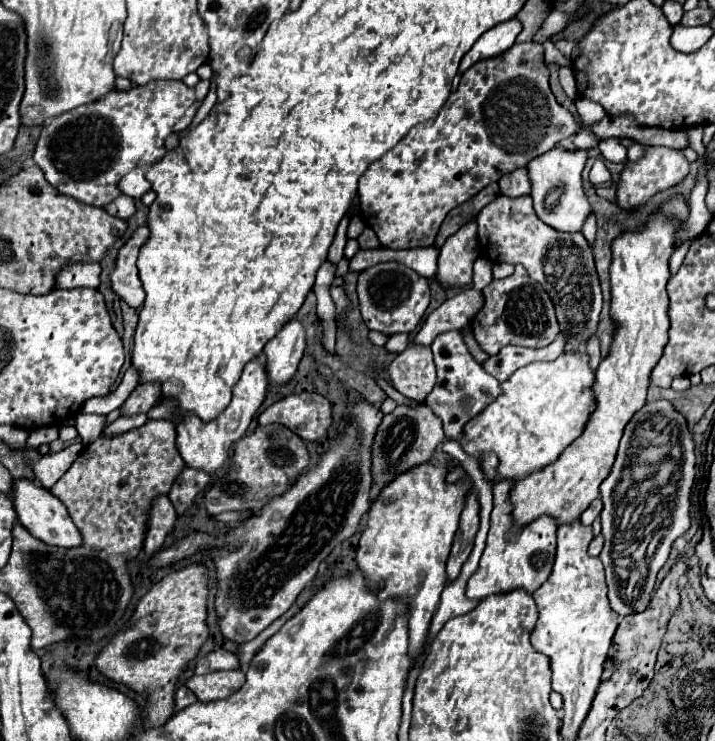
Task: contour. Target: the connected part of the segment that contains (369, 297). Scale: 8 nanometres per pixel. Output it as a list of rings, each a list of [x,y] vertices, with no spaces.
[[[395,261],[379,263],[373,265],[359,275],[357,283],[357,293],[359,293],[359,307],[363,321],[367,323],[369,329],[381,331],[385,335],[395,335],[395,333],[411,333],[417,323],[421,321],[425,309],[429,307],[431,293],[429,293],[429,283],[425,277],[415,273],[413,269],[399,265]]]

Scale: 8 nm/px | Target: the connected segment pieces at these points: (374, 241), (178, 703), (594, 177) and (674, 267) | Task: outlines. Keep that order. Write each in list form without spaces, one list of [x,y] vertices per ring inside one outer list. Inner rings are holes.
[[[365,227],[365,231],[359,235],[359,245],[361,249],[373,249],[373,247],[381,247],[375,231],[371,227]]]
[[[181,685],[181,687],[177,689],[177,693],[175,693],[175,711],[183,709],[183,707],[187,707],[187,705],[195,703],[195,701],[197,701],[195,693],[187,691],[187,687],[185,687],[185,685]]]
[[[593,167],[591,173],[589,173],[589,181],[591,181],[593,185],[607,183],[607,181],[611,181],[611,173],[609,173],[607,167]]]
[[[692,238],[692,239],[684,242],[680,247],[675,249],[675,251],[669,261],[669,270],[670,270],[671,276],[675,275],[675,273],[677,273],[677,271],[679,270],[679,267],[681,266],[681,264],[690,248],[690,245],[693,243],[693,241],[695,239],[696,238]]]

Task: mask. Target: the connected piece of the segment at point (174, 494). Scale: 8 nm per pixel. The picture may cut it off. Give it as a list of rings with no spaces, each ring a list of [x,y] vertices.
[[[185,467],[185,471],[179,475],[179,481],[175,479],[169,499],[177,511],[177,515],[185,515],[185,511],[195,503],[195,497],[209,485],[209,475],[205,471],[195,471],[191,467]]]

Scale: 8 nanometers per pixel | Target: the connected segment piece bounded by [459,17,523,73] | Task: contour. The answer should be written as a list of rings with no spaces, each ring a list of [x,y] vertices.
[[[517,17],[491,27],[483,35],[483,39],[479,39],[479,43],[475,43],[475,47],[463,57],[463,63],[459,65],[459,73],[465,73],[473,63],[477,63],[481,59],[495,57],[495,55],[501,55],[503,51],[507,51],[515,43],[521,29],[523,29],[523,25]]]

